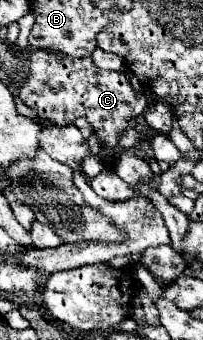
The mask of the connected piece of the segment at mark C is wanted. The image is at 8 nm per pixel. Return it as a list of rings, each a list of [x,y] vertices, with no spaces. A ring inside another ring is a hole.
[[[42,49],[35,50],[30,55],[28,79],[20,87],[18,97],[30,109],[34,109],[40,117],[50,119],[58,126],[70,125],[78,117],[86,117],[96,129],[98,137],[102,139],[102,145],[106,149],[116,147],[118,135],[126,129],[126,123],[144,112],[145,95],[132,91],[130,79],[124,71],[104,71],[92,63],[92,57],[74,59],[74,57],[61,54]],[[49,54],[53,54],[54,57]],[[49,59],[54,59],[52,67],[50,67]]]

